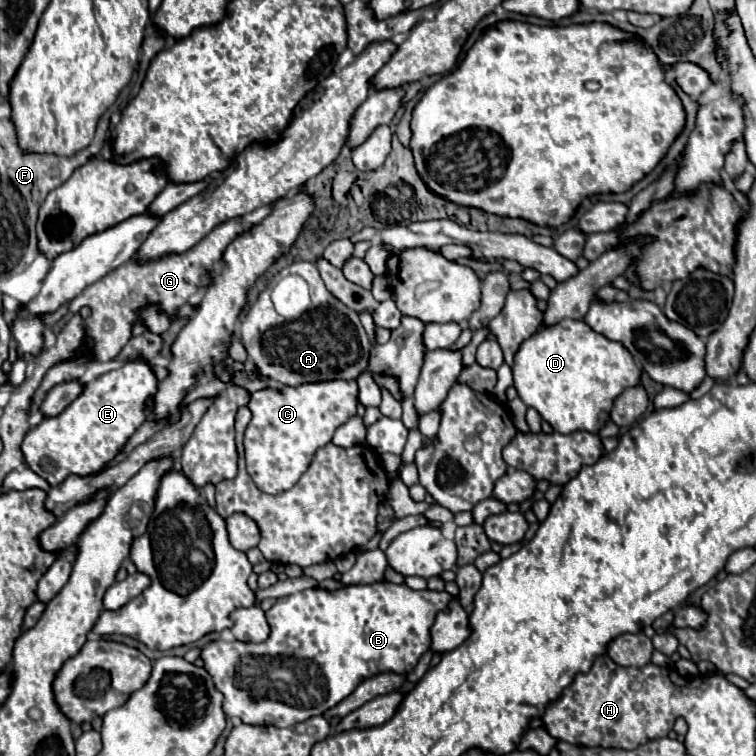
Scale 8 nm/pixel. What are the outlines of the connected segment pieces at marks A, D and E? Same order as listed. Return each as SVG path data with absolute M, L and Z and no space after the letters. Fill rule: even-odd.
M294 262L280 270L268 284L268 288L252 304L246 318L238 324L238 334L248 352L248 358L256 364L256 370L282 386L328 382L334 378L342 378L348 382L356 380L362 372L368 370L372 350L372 344L366 336L364 326L360 324L358 314L328 292L316 264L312 262ZM288 274L302 276L310 286L310 294L314 296L312 308L296 320L284 320L280 314L276 314L270 300L270 292L276 282Z
M564 318L554 326L542 326L518 348L512 364L518 398L540 412L560 434L586 430L596 434L608 420L614 398L640 382L640 368L628 350L596 334L582 320Z
M126 362L120 370L102 374L100 378L92 380L90 384L84 386L84 392L58 416L44 418L36 428L32 428L24 442L22 442L22 452L24 460L30 466L32 472L42 476L50 486L58 486L64 482L70 474L76 476L90 476L92 472L100 470L106 462L110 462L120 448L126 444L126 440L144 424L144 420L150 416L150 398L156 394L158 380L150 366L146 362Z

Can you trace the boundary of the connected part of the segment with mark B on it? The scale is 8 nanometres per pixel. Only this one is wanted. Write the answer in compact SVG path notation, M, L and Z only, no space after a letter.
M376 582L368 586L344 586L334 592L322 588L310 588L276 600L268 610L270 636L266 642L224 642L214 640L202 648L206 672L214 678L214 686L224 694L224 714L228 718L240 718L244 724L272 724L278 728L304 722L312 716L322 716L338 702L342 702L354 688L380 672L408 674L414 670L418 658L430 646L430 626L440 610L450 602L448 592L410 590L406 584Z

